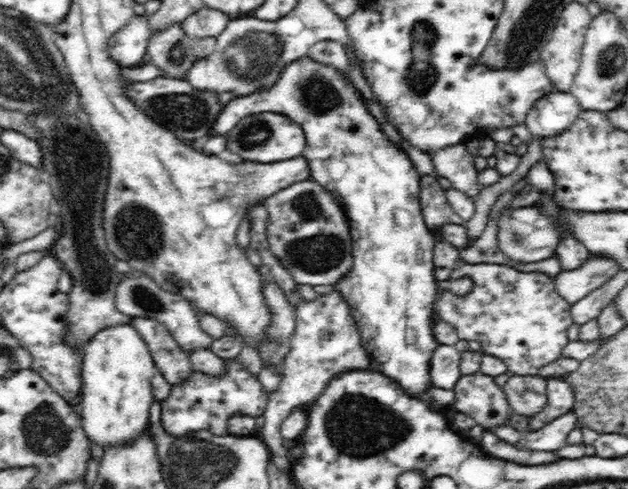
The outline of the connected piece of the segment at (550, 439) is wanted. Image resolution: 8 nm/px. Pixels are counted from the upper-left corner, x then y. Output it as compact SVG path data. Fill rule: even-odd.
M570 410L556 421L546 424L541 430L522 433L522 438L515 444L518 450L538 450L550 452L566 445L566 438L576 429L578 421L576 414Z

